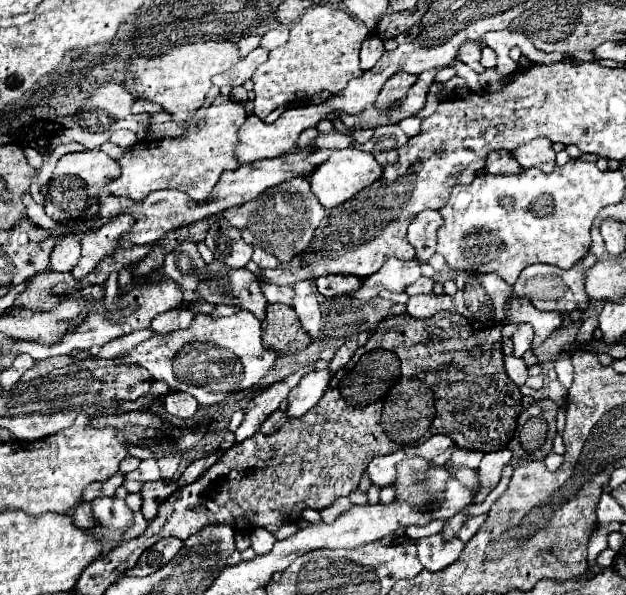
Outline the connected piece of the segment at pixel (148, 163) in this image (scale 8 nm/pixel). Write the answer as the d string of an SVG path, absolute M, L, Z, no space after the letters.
M221 93L215 98L204 117L204 127L188 127L186 141L174 139L144 139L126 149L126 155L118 161L122 175L118 179L138 183L138 201L142 201L152 189L178 189L188 193L194 201L202 201L210 195L224 171L242 167L236 159L238 131L246 119L244 105L232 102Z

